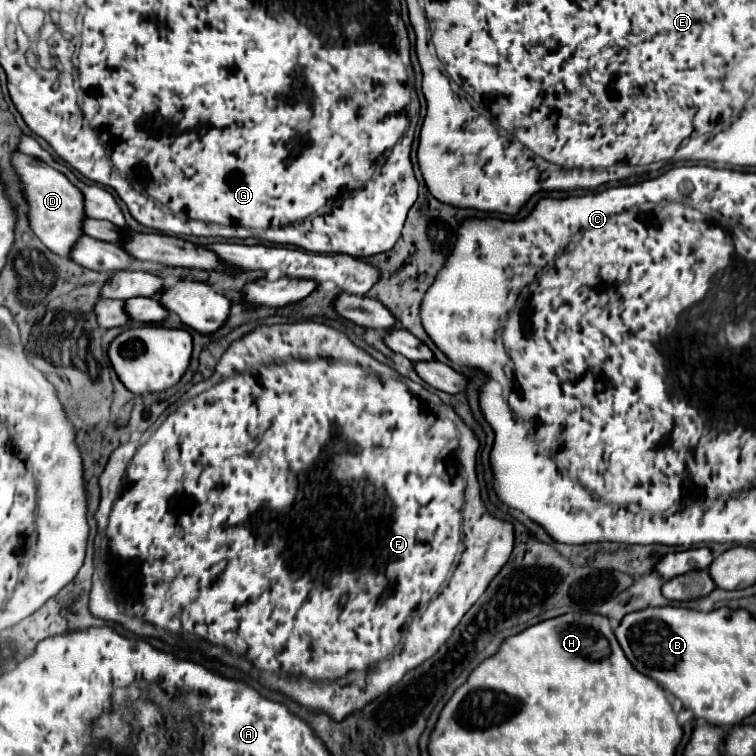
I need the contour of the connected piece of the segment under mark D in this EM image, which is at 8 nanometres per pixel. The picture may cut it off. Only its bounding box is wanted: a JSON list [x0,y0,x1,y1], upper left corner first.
[14,152,86,260]

